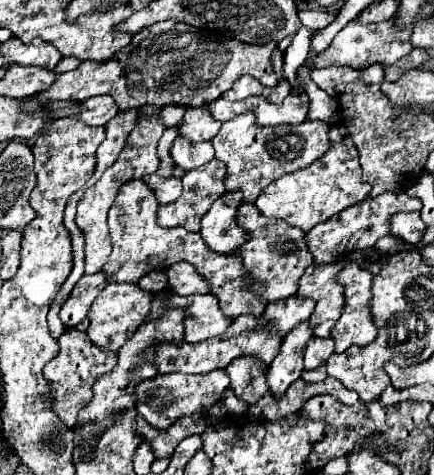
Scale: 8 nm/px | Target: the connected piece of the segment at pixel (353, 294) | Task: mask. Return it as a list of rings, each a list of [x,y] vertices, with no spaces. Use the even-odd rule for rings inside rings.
[[[349,260],[345,262],[343,270],[337,274],[337,282],[345,288],[345,306],[341,312],[341,318],[331,330],[331,338],[335,340],[335,352],[345,352],[349,346],[367,346],[375,340],[377,328],[373,326],[371,314],[369,314],[369,298],[371,298],[371,278],[373,274],[367,268],[361,268],[357,262]]]

